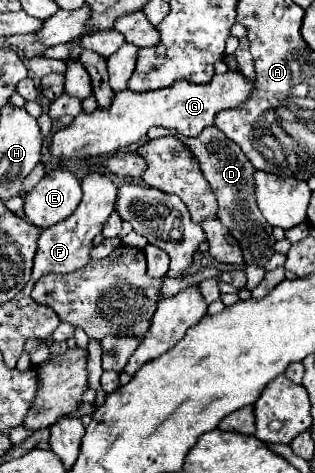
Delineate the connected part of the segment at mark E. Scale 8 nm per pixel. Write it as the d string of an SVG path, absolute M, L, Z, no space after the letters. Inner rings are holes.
M54 169L24 195L24 213L40 229L70 217L82 199L80 181L66 169Z

